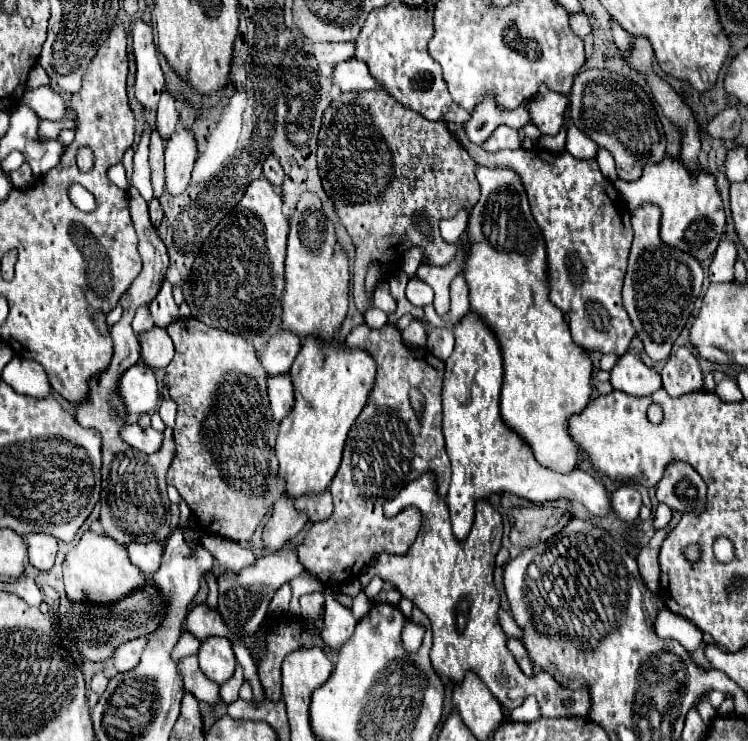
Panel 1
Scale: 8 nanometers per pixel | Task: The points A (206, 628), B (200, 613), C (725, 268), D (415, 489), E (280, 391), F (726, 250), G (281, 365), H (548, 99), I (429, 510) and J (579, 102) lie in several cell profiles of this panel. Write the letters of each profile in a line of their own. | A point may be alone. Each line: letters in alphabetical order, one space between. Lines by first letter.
A B
C F
D I
E
G
H
J

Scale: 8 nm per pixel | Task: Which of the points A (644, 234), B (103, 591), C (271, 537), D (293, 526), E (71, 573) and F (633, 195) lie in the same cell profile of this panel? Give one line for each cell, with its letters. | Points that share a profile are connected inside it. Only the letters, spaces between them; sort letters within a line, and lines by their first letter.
A
B E
C D
F

